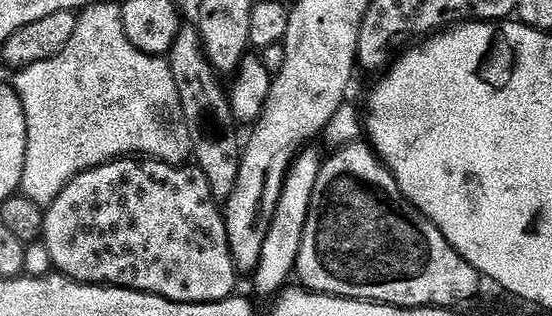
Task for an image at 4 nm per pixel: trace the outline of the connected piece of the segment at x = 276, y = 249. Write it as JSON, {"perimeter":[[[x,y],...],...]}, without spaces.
{"perimeter":[[[313,145],[306,146],[297,152],[296,159],[289,164],[289,171],[285,174],[285,184],[283,193],[279,197],[279,205],[275,209],[275,217],[271,221],[271,229],[267,229],[267,241],[263,241],[263,253],[259,253],[259,265],[251,272],[253,287],[263,298],[272,300],[274,297],[286,290],[285,283],[297,270],[297,258],[300,253],[300,246],[303,245],[304,227],[307,225],[309,216],[309,206],[313,204],[313,194],[315,193],[315,181],[319,181],[323,155],[313,148]]]}

